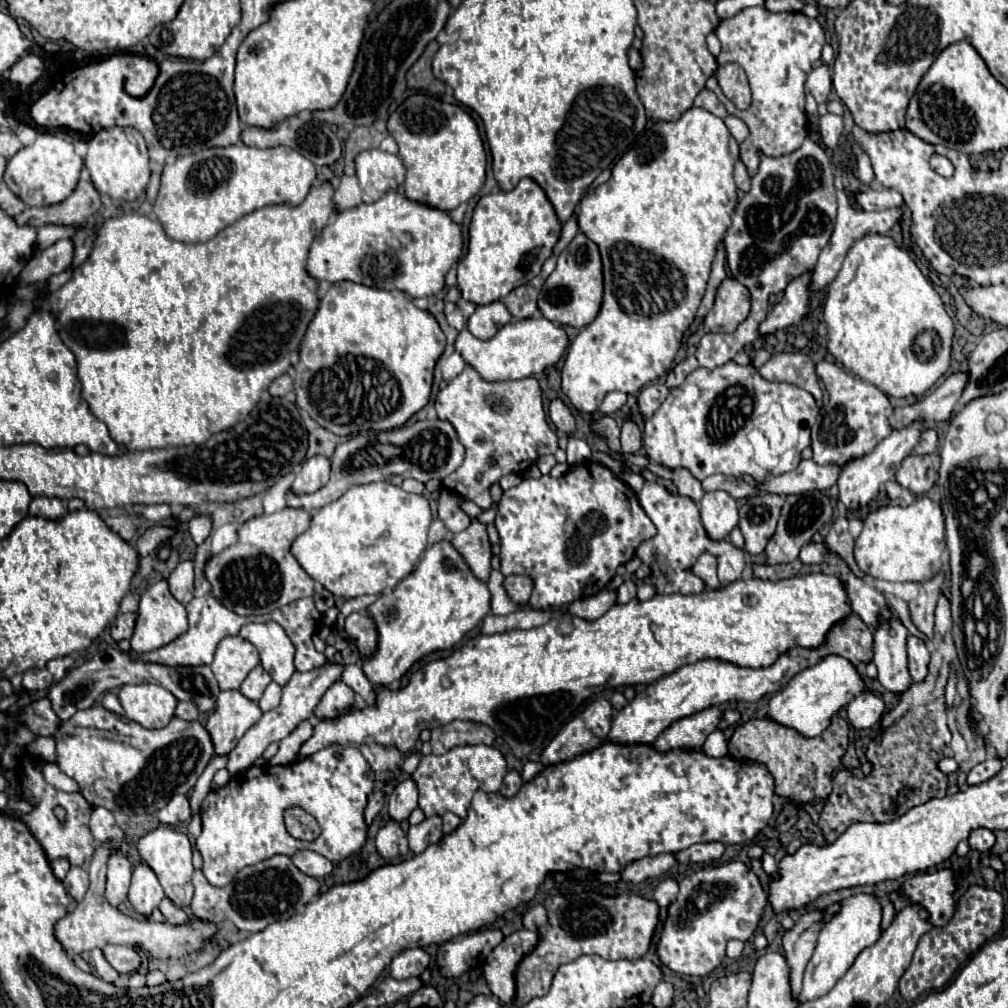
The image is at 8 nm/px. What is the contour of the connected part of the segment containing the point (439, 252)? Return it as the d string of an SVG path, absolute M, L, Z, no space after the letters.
M387 191L371 205L335 215L309 249L307 271L317 281L353 281L367 287L403 291L409 297L431 297L443 289L445 273L463 253L461 225L447 211Z

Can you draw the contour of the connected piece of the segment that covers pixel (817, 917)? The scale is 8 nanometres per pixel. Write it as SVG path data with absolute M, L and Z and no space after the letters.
M821 909L803 913L799 921L795 923L795 927L783 935L783 949L785 949L785 959L789 965L789 985L791 985L793 999L799 997L803 969L813 955L817 935L823 927L823 915L825 911Z

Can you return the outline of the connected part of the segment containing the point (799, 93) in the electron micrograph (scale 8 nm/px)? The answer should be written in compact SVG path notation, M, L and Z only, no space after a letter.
M747 7L741 9L735 17L731 19L723 19L719 21L719 25L715 27L715 35L721 41L721 53L717 57L717 63L739 63L747 77L749 77L749 85L751 85L751 93L753 93L753 101L751 107L741 111L737 109L721 91L721 87L717 85L715 75L707 79L705 87L711 89L719 101L725 105L725 109L733 115L737 115L739 119L743 119L749 127L749 137L741 143L741 161L747 167L747 173L753 177L757 173L761 155L767 157L781 157L787 153L793 153L797 147L801 147L801 143L807 137L807 113L805 113L805 79L807 73L811 71L811 63L817 61L821 57L821 49L825 45L825 33L823 27L819 25L817 19L811 19L803 13L771 13L765 7Z

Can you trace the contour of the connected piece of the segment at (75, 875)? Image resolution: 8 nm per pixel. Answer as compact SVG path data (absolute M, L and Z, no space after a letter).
M71 867L67 877L63 879L63 885L65 889L69 891L69 895L75 899L75 901L81 901L85 897L85 891L89 887L89 877L87 877L87 871L83 867Z

